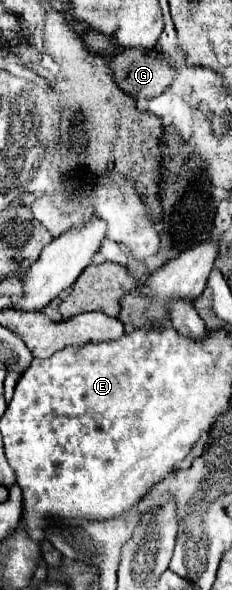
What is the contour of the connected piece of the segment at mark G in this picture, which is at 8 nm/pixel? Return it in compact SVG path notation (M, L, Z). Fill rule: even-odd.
M123 50L111 58L109 70L119 88L135 100L151 100L159 96L175 76L175 70L155 50L151 54L141 50Z

